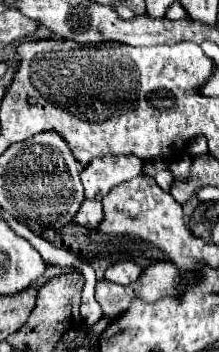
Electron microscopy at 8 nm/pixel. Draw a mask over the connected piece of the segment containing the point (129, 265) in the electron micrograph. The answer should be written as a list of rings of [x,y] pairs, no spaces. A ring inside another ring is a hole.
[[[116,261],[106,269],[106,279],[120,285],[134,283],[142,273],[142,267],[136,261]]]

